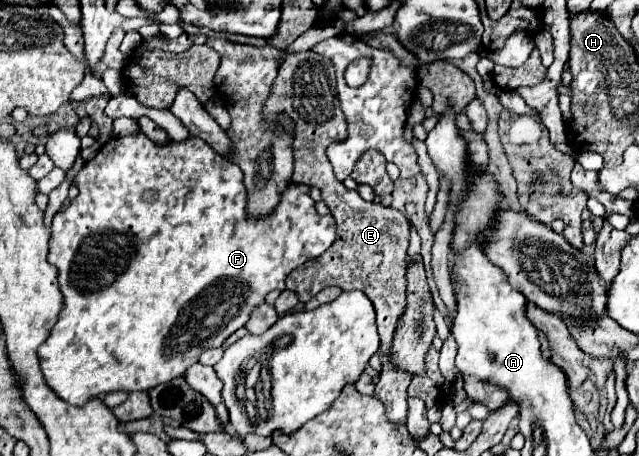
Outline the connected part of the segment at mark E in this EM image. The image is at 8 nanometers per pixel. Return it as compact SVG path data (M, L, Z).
M313 50L287 52L279 68L279 76L273 82L271 96L265 102L265 118L273 120L275 114L285 112L295 122L295 144L293 158L295 170L291 180L309 184L321 190L323 202L329 206L331 216L337 220L337 240L327 248L321 258L313 258L303 264L303 270L293 270L287 276L287 288L299 294L301 302L311 300L317 292L327 286L339 286L347 290L361 290L377 310L379 338L383 350L383 372L375 384L375 396L385 406L385 414L393 424L407 424L407 386L411 376L395 368L389 360L389 348L393 330L399 316L405 310L405 268L407 268L407 246L409 246L409 222L407 218L379 202L365 202L357 190L347 190L333 174L327 160L327 146L347 136L345 116L337 98L335 68L331 62Z

